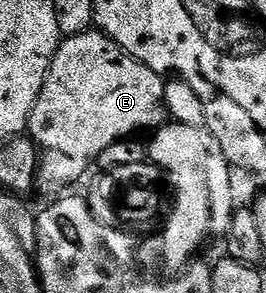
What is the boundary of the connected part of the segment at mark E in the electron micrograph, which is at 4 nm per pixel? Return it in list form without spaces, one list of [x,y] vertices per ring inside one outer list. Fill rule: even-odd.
[[[98,29],[66,36],[53,57],[53,65],[45,77],[45,85],[37,97],[37,105],[33,105],[29,124],[29,137],[39,149],[38,190],[63,193],[74,188],[71,186],[90,169],[91,163],[93,167],[99,155],[109,149],[109,145],[113,145],[118,139],[134,136],[139,133],[135,131],[142,127],[158,129],[168,119],[164,76],[158,75],[129,52],[120,49],[108,35]]]

